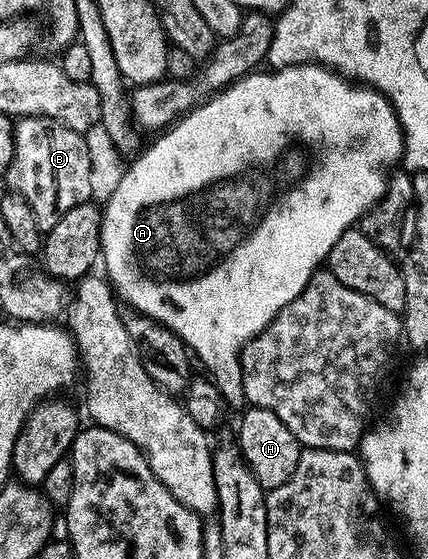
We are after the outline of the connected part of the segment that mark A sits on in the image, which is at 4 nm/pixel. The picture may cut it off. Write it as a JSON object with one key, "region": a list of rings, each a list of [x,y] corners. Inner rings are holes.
{"region":[[[303,63],[297,67],[260,69],[246,75],[211,99],[204,100],[199,107],[192,108],[187,115],[155,137],[157,139],[148,148],[145,146],[135,156],[137,159],[132,164],[127,164],[117,189],[103,204],[99,258],[112,282],[111,290],[125,304],[128,302],[133,312],[169,327],[180,336],[185,344],[190,345],[195,358],[204,362],[205,369],[209,371],[205,372],[218,385],[227,406],[243,408],[246,400],[240,354],[244,347],[254,336],[265,331],[280,311],[300,296],[302,289],[306,289],[312,274],[321,270],[330,249],[334,249],[334,241],[338,241],[342,233],[353,230],[354,225],[359,224],[385,198],[388,179],[384,176],[384,170],[395,163],[399,164],[404,158],[404,127],[391,101],[382,92],[346,79],[330,67]],[[212,319],[220,319],[220,339],[208,339],[204,332],[215,329],[216,323]]]}

